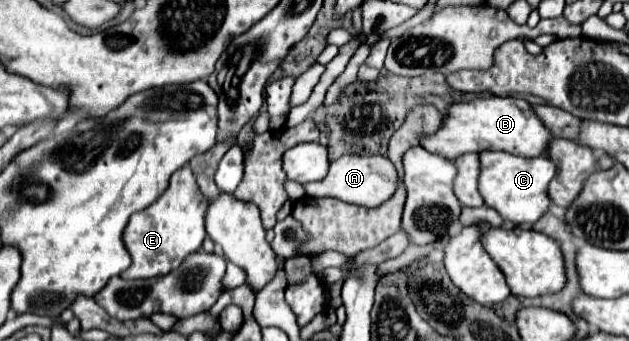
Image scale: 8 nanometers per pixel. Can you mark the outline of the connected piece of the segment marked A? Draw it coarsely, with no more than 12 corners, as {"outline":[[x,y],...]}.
{"outline":[[343,155],[309,197],[379,207],[397,189],[385,155]]}

